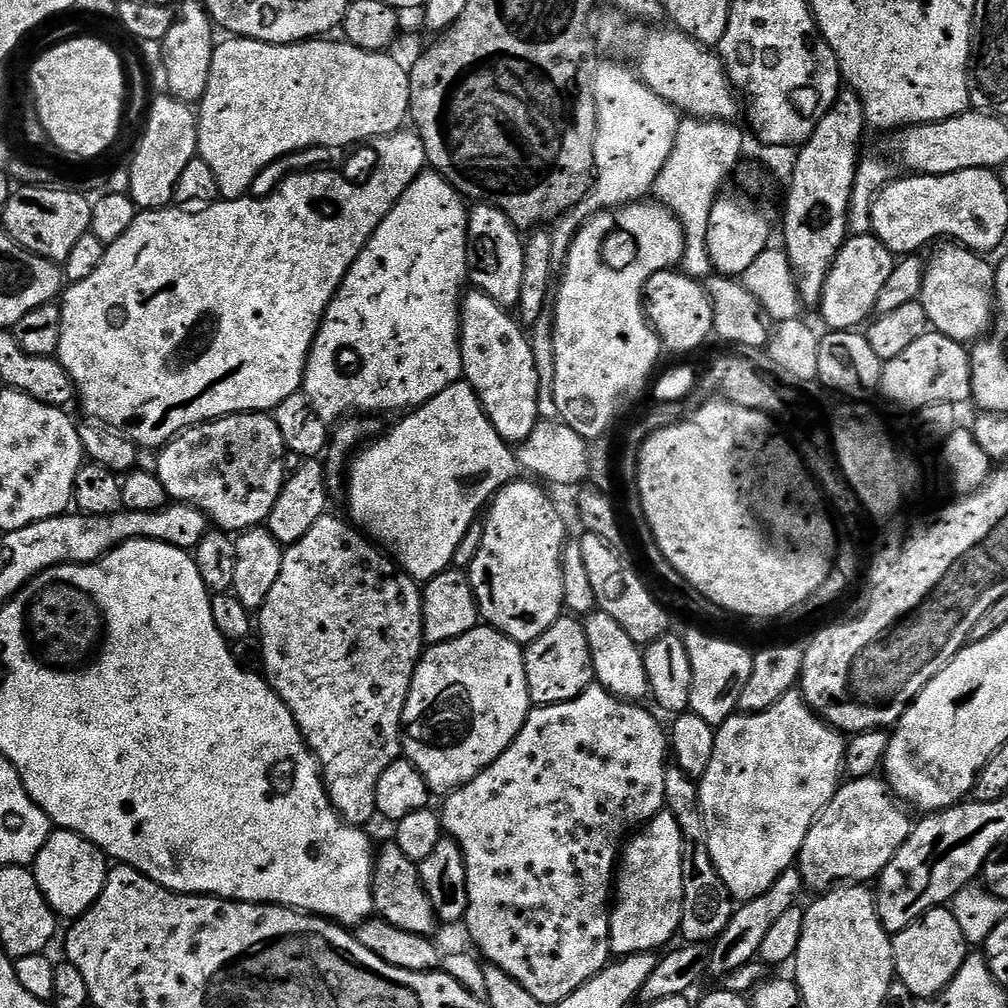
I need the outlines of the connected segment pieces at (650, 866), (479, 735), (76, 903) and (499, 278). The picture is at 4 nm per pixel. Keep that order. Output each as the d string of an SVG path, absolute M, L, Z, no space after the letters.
M666 810L643 825L638 834L623 845L618 871L614 876L614 903L608 918L610 952L613 957L655 953L656 948L663 949L673 943L672 935L675 937L679 933L682 918L683 849L684 839L678 818Z
M477 626L474 630L454 638L450 642L431 645L420 657L420 665L416 667L416 673L410 686L410 694L406 698L406 706L402 714L403 755L419 770L422 778L426 778L429 793L447 794L453 792L455 788L462 787L466 782L473 780L482 770L486 770L486 766L493 764L512 745L514 738L518 738L529 711L530 701L528 698L528 683L526 682L526 666L524 665L524 648L510 639L509 636L504 636L491 626Z
M56 830L36 856L34 871L42 894L57 917L79 918L87 908L94 906L94 902L102 894L110 871L110 860L102 849L77 832Z
M477 203L468 213L468 278L471 287L490 294L494 302L512 310L519 305L522 294L522 266L524 240L521 229L506 218L500 208L492 204Z

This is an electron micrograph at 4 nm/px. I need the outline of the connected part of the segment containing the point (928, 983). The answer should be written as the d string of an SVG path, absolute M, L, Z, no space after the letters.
M941 906L932 908L925 916L918 917L910 926L906 926L901 932L892 936L892 961L896 967L895 979L908 991L916 1000L928 1000L937 996L939 992L962 970L962 962L970 955L970 945L967 938L962 934L962 926L958 926L958 918L954 918L951 907Z

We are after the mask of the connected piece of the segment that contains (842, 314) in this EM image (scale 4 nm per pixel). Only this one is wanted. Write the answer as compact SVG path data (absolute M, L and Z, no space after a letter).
M849 235L842 250L838 250L838 258L834 258L834 266L830 266L830 274L826 274L822 298L818 305L818 312L824 315L827 327L837 332L859 329L859 324L873 315L878 294L882 294L886 278L894 274L896 262L897 257L877 236Z

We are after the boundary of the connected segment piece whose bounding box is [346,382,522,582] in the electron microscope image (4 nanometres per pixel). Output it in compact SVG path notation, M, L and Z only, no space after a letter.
M457 382L446 386L442 394L430 398L419 408L409 411L381 440L373 439L372 445L361 447L355 453L356 461L350 464L346 472L346 488L348 484L348 512L351 523L359 528L361 532L367 534L381 549L387 550L394 557L397 564L417 582L427 582L433 580L438 574L448 571L453 567L452 559L454 550L458 550L458 542L462 542L462 534L470 530L470 526L477 523L482 509L491 501L500 489L506 487L521 475L522 469L520 461L516 459L516 453L509 443L504 441L494 430L490 418L485 414L484 407L480 405L478 394L466 382Z

